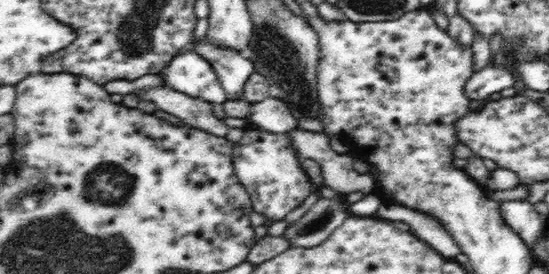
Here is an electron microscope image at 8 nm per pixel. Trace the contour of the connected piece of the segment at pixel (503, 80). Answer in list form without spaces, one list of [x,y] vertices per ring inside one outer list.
[[[492,63],[475,72],[465,86],[465,95],[472,99],[486,99],[494,93],[501,93],[504,89],[514,88],[515,79],[506,68],[495,67]]]

